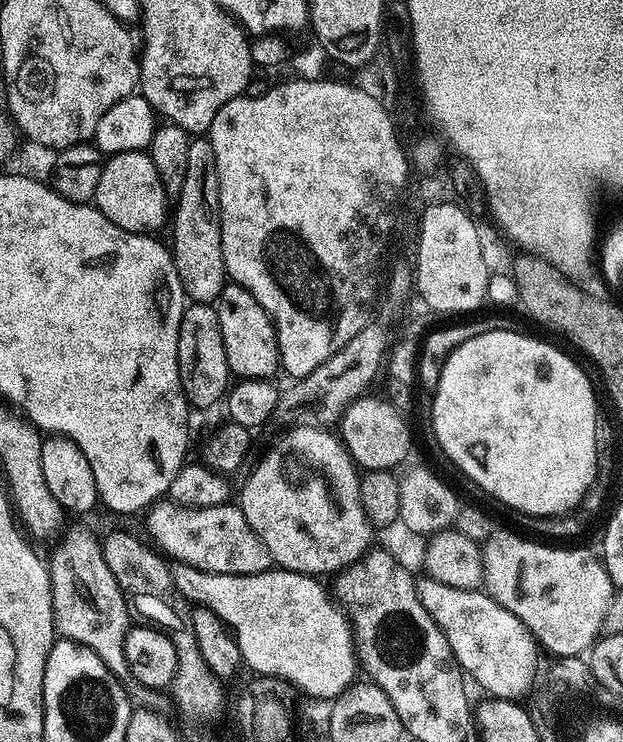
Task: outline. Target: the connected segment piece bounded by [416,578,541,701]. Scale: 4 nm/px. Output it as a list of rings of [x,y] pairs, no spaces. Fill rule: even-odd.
[[[427,578],[417,579],[416,589],[422,606],[426,606],[426,614],[430,614],[438,630],[446,634],[446,642],[450,642],[450,650],[456,655],[456,661],[459,662],[461,669],[471,679],[473,676],[477,686],[485,688],[488,691],[485,693],[489,697],[519,701],[524,698],[520,696],[527,697],[533,691],[538,680],[536,663],[539,662],[541,653],[538,651],[536,639],[532,637],[532,631],[518,617],[510,614],[510,610],[506,610],[484,590],[458,590],[454,586],[446,586],[442,582]]]

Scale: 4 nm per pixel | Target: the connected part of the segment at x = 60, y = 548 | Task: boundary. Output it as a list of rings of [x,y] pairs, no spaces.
[[[80,524],[74,525],[73,528],[65,527],[63,534],[64,537],[52,548],[52,557],[47,557],[46,560],[52,587],[52,627],[55,635],[94,650],[94,654],[98,654],[98,658],[102,658],[102,662],[112,671],[118,683],[130,690],[133,697],[145,695],[146,689],[136,683],[128,672],[128,663],[124,654],[124,642],[130,627],[127,604],[129,601],[126,599],[126,593],[118,586],[114,574],[110,574],[110,566],[106,566],[101,541],[98,536],[96,540],[95,534],[90,529],[83,528]]]

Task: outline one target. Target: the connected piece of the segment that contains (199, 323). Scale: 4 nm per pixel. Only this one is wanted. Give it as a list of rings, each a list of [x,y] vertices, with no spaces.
[[[192,302],[184,309],[182,322],[178,326],[178,374],[184,396],[193,409],[208,408],[225,399],[230,387],[230,373],[226,362],[226,346],[222,342],[222,326],[218,326],[218,314],[212,304]]]

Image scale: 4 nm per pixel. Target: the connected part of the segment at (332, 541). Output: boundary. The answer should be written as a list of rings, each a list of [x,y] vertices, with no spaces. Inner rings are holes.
[[[323,427],[296,428],[288,432],[255,465],[249,481],[238,492],[238,507],[246,514],[246,522],[270,550],[273,565],[285,572],[324,578],[327,572],[339,574],[359,560],[373,547],[374,528],[364,516],[360,502],[361,473],[348,449],[331,431]]]

